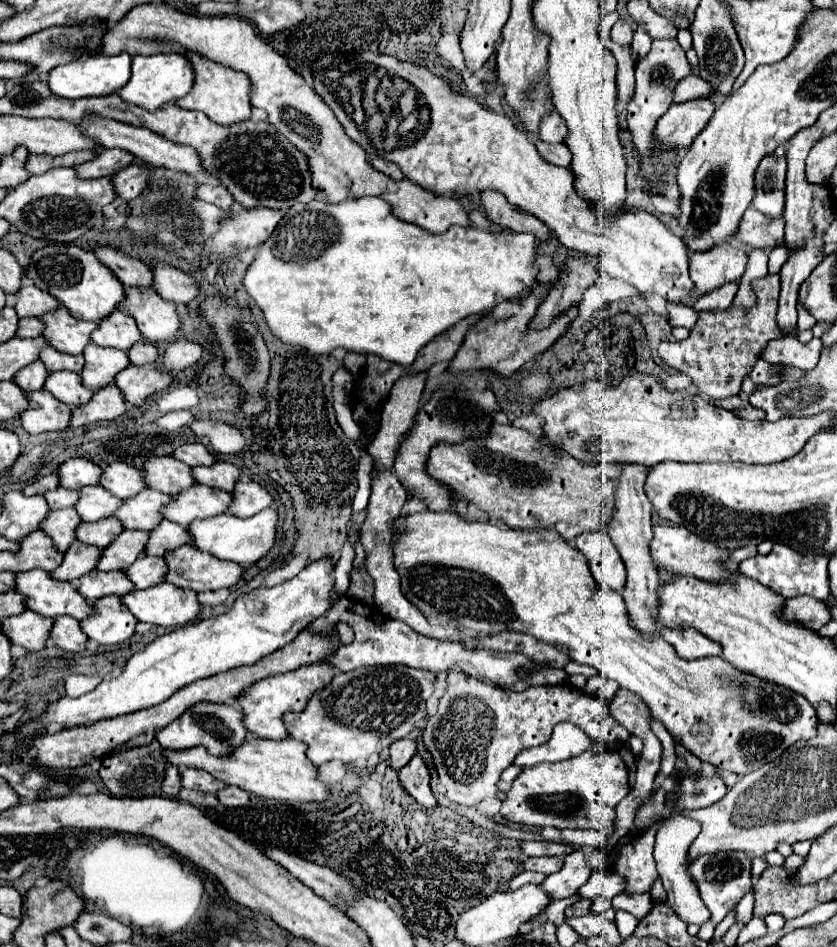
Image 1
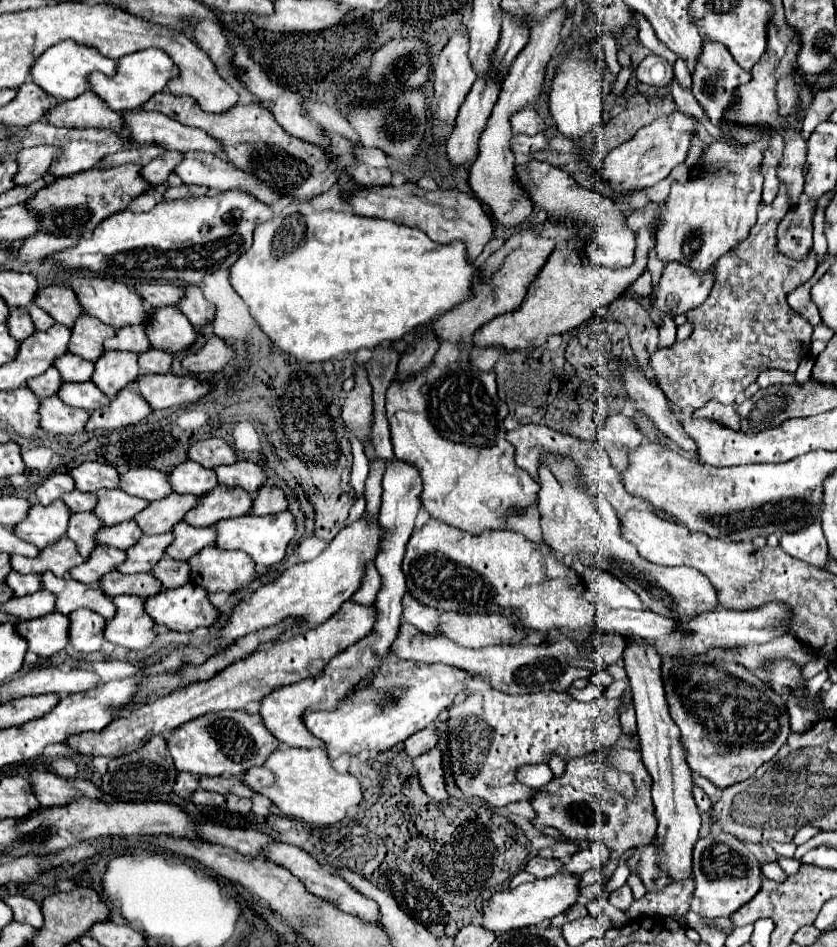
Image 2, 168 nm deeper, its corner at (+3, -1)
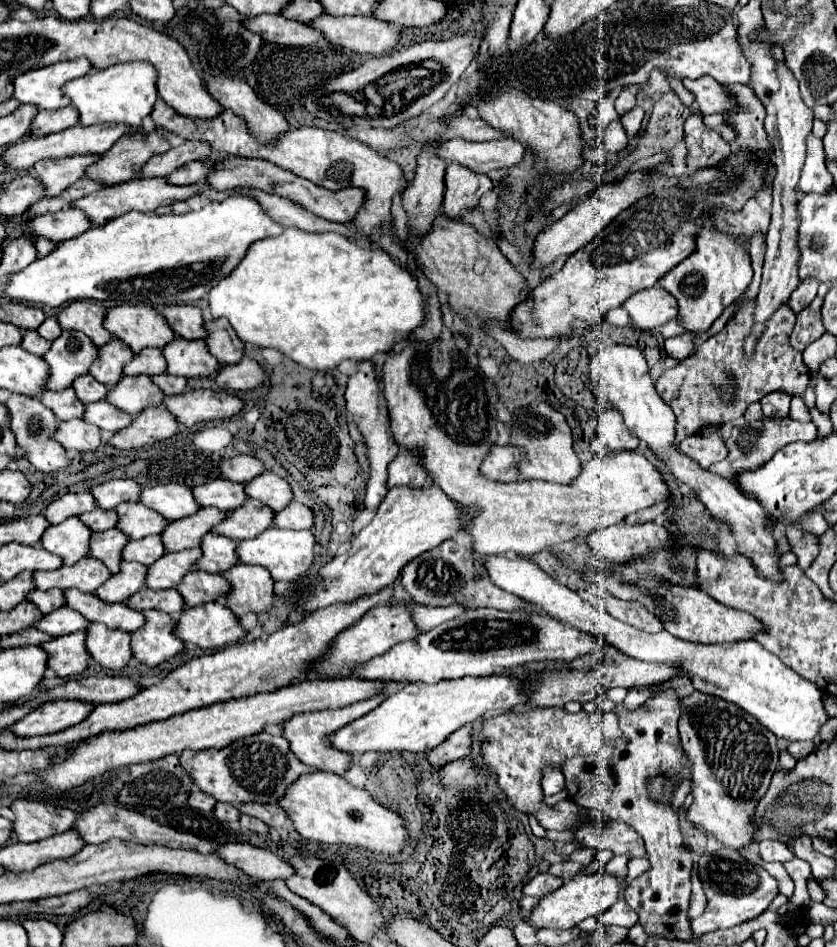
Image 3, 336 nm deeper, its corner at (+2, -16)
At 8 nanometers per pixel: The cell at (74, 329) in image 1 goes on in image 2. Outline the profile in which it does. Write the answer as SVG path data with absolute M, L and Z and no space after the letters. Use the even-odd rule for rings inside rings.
M83 315L77 319L77 323L73 327L69 351L95 363L97 357L101 357L101 353L105 353L103 341L113 335L115 335L115 329L111 325L105 325L95 317Z

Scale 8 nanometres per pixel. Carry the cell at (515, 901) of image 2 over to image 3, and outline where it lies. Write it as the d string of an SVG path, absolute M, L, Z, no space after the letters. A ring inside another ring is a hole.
M578 872L572 880L564 882L558 890L542 896L526 922L534 924L538 930L540 928L574 928L588 916L598 916L606 912L618 898L620 898L620 880L608 872L596 872L596 874L582 874Z

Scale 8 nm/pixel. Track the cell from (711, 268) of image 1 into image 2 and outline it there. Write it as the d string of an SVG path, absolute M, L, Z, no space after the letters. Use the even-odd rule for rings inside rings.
M667 263L659 283L653 287L655 305L665 315L681 315L701 305L713 287L713 273L693 275L691 269L677 263Z

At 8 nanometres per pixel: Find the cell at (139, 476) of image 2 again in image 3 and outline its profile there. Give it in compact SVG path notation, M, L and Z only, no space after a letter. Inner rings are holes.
M158 484L152 488L142 488L140 504L158 512L166 520L190 516L200 508L192 496L192 490L182 484Z

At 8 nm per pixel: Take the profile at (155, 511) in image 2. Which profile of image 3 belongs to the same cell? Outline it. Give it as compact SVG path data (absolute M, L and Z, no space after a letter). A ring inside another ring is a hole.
M200 508L198 512L186 516L186 518L170 522L160 534L166 552L196 548L200 544L202 536L208 534L212 526L220 524L220 520L224 520L224 516L226 514L218 508Z

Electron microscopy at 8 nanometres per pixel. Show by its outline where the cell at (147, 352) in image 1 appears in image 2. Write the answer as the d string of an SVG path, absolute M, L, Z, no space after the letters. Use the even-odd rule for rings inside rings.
M149 349L139 355L139 367L143 373L169 373L173 363L173 355L167 351Z

